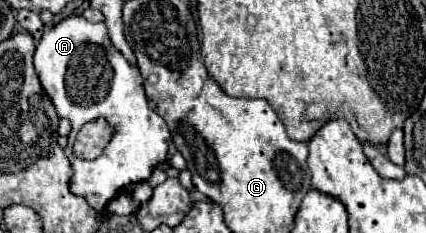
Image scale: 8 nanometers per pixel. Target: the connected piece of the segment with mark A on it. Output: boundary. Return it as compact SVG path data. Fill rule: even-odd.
M70 16L64 18L60 24L48 28L44 32L44 36L40 38L36 52L34 52L34 66L36 72L40 76L42 88L46 90L46 94L52 98L56 112L60 118L68 118L72 124L72 132L68 136L68 146L64 148L70 164L72 164L72 178L70 178L70 190L76 196L84 196L88 200L88 204L102 212L106 208L106 204L118 196L122 190L126 190L130 184L138 184L138 182L146 182L152 172L166 162L168 158L168 146L172 142L170 130L166 126L166 122L148 106L148 100L144 96L144 86L142 86L142 76L140 70L130 64L110 42L108 38L108 28L104 22L88 22L84 16ZM96 118L104 118L110 126L115 129L115 133L103 151L103 153L95 160L76 160L74 156L74 140L76 134L80 132L80 128Z

